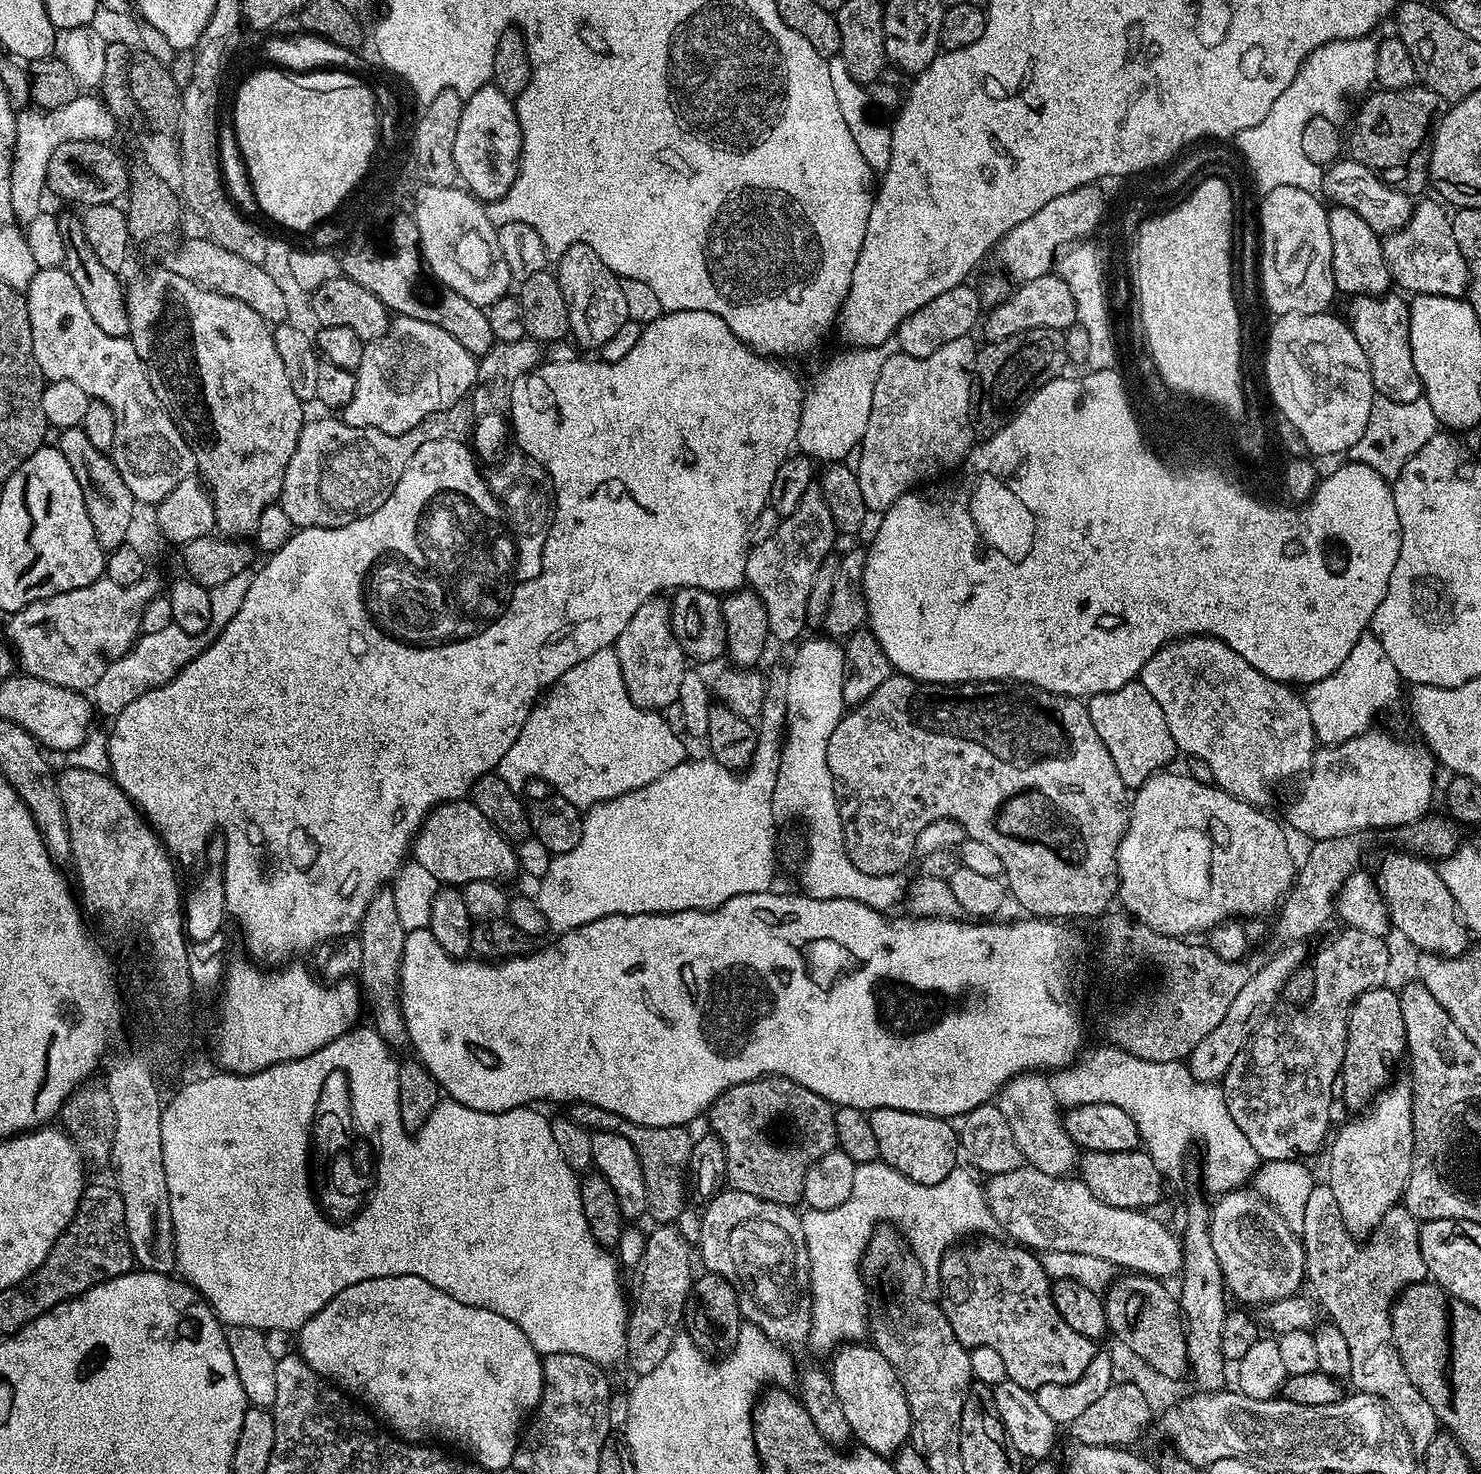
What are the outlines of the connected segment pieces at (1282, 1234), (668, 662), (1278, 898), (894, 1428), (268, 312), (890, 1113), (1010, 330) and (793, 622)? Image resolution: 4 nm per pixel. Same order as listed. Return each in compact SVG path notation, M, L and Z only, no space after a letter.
M1237 1190L1225 1192L1220 1200L1210 1208L1210 1242L1214 1242L1214 1254L1218 1254L1218 1266L1224 1275L1224 1287L1232 1292L1240 1300L1248 1304L1273 1304L1287 1296L1295 1296L1301 1291L1300 1283L1306 1280L1304 1266L1304 1244L1299 1235L1286 1226L1286 1222L1280 1217L1273 1205L1269 1204L1263 1196L1257 1196L1252 1190Z
M663 595L654 596L638 606L634 618L626 622L626 630L622 630L614 647L622 666L626 690L639 708L667 710L677 703L678 686L682 686L686 671L686 657L678 638L672 633L672 610Z
M1161 770L1156 773L1156 775L1150 777L1144 784L1141 784L1139 788L1135 789L1134 795L1130 800L1130 815L1128 817L1128 829L1124 832L1124 837L1122 842L1118 846L1116 851L1116 873L1120 875L1120 883L1118 885L1118 900L1119 903L1124 903L1123 911L1127 913L1129 917L1135 918L1139 923L1146 925L1147 928L1153 928L1155 932L1161 932L1163 936L1175 936L1177 938L1188 938L1191 937L1191 932L1201 932L1201 934L1207 933L1209 930L1216 927L1218 924L1223 924L1225 922L1231 921L1233 918L1260 918L1263 917L1266 913L1277 907L1283 901L1284 897L1287 896L1289 888L1292 886L1292 881L1296 878L1296 873L1298 871L1297 861L1292 861L1292 852L1288 849L1288 840L1284 837L1285 829L1275 824L1270 817L1264 813L1264 810L1261 810L1255 804L1248 804L1245 800L1239 800L1237 796L1232 796L1228 792L1224 792L1222 789L1213 786L1212 784L1203 784L1202 782L1196 781L1189 774L1182 774L1179 776L1178 773L1172 772L1173 770Z
M868 1342L845 1345L836 1355L831 1357L833 1360L830 1375L835 1393L841 1400L843 1413L846 1414L846 1421L854 1434L855 1443L861 1448L872 1449L882 1457L891 1457L896 1449L905 1447L906 1434L911 1433L912 1430L910 1410L905 1405L904 1391L896 1379L896 1372L888 1367L880 1353L875 1351L873 1345Z
M212 239L186 241L177 252L169 254L166 267L174 274L182 274L182 278L190 278L190 282L198 286L238 298L238 302L246 302L246 306L250 306L250 310L258 310L264 320L284 322L288 319L287 306L290 300L266 274L263 263L255 264L240 258L237 253L231 253Z
M875 1108L869 1115L870 1127L878 1140L879 1159L898 1170L915 1184L937 1184L957 1167L958 1132L947 1119L906 1110Z
M1048 273L1041 278L1023 281L1013 295L1012 293L989 312L982 324L984 337L989 343L1002 341L1018 332L1030 329L1058 329L1067 331L1077 323L1077 304L1070 294L1068 283L1058 274Z
M813 482L810 490L802 494L802 502L794 510L794 514L781 519L778 530L766 538L766 542L752 544L746 558L746 574L744 575L747 587L762 598L762 606L766 606L766 618L768 619L768 631L773 637L780 640L792 640L796 642L805 635L804 624L809 623L807 616L807 599L810 598L811 587L814 586L814 574L822 566L822 562L833 551L832 543L838 539L836 523L830 514L828 499L824 497L824 490L819 483Z

